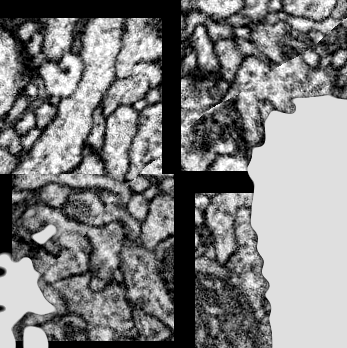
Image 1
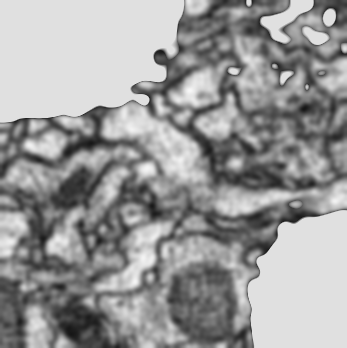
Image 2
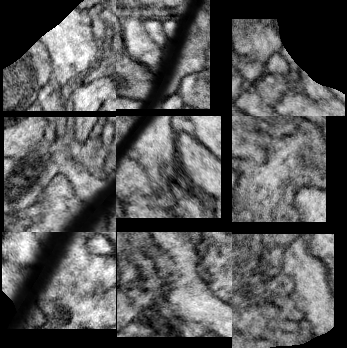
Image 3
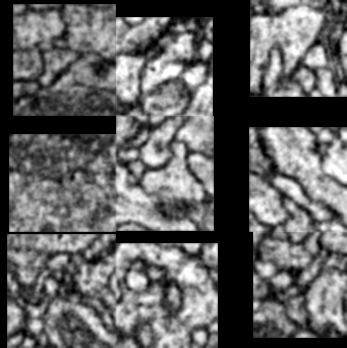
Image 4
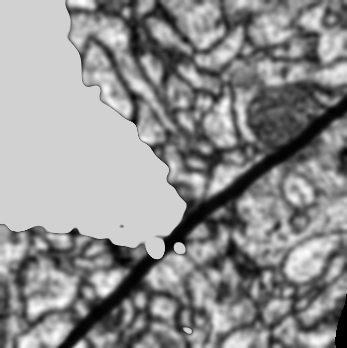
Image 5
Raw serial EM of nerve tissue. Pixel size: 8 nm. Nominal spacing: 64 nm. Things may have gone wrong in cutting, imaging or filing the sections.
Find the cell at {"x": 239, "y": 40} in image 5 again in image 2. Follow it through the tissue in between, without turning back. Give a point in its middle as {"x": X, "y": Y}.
{"x": 201, "y": 88}

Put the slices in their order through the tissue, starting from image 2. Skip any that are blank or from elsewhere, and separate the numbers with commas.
2, 3, 4, 1, 5

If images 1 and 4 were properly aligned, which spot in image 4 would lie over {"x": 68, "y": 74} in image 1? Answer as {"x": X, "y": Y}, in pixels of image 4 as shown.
{"x": 343, "y": 172}

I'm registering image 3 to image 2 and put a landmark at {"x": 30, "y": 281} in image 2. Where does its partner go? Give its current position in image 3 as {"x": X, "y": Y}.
{"x": 49, "y": 99}

